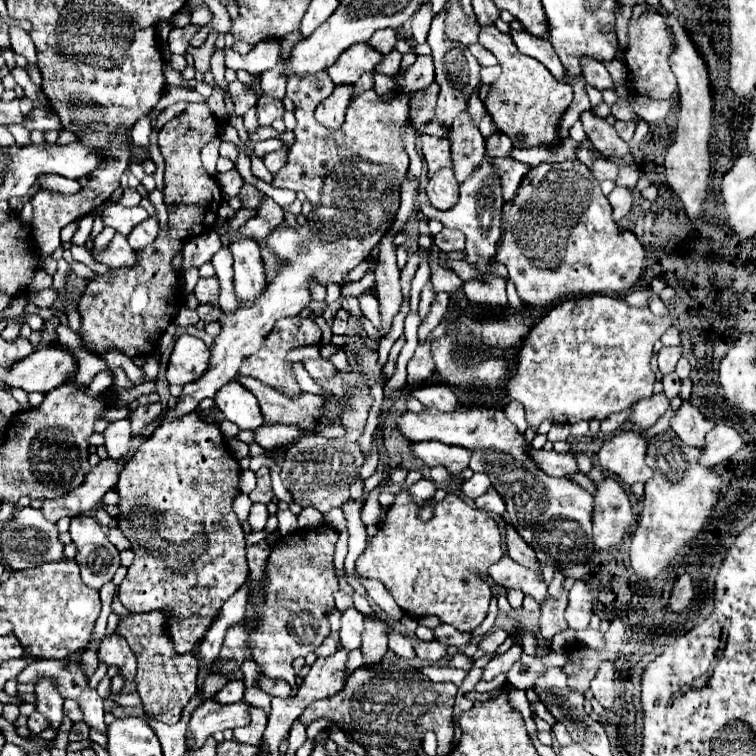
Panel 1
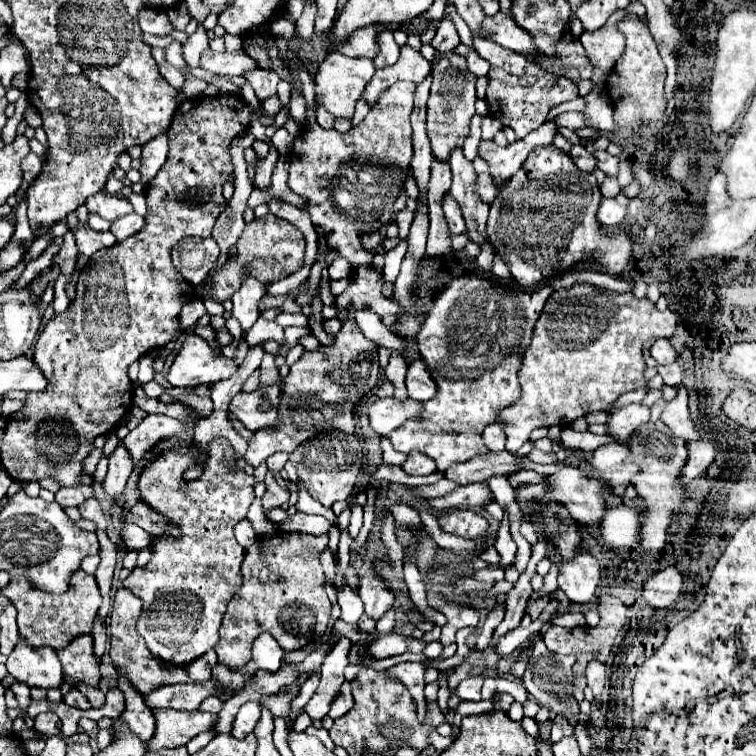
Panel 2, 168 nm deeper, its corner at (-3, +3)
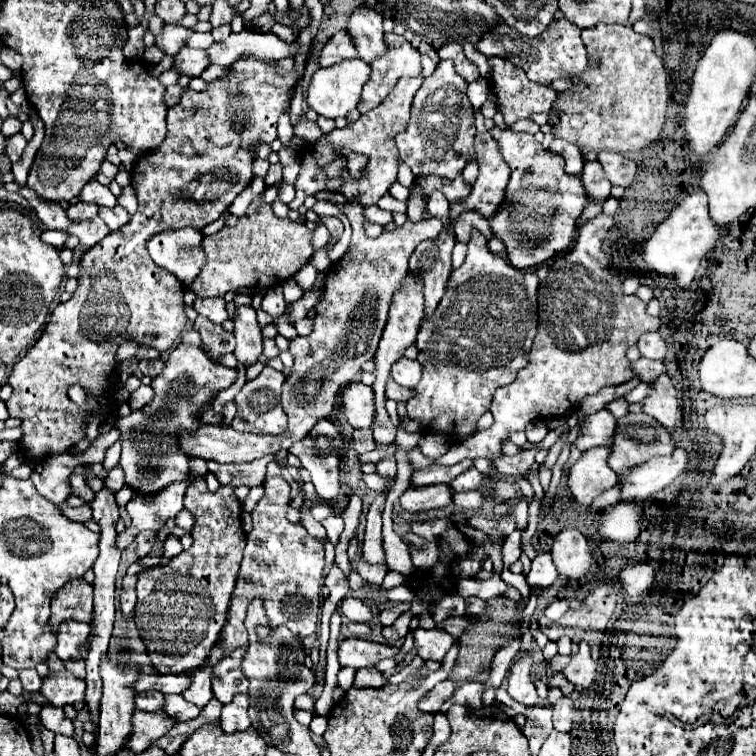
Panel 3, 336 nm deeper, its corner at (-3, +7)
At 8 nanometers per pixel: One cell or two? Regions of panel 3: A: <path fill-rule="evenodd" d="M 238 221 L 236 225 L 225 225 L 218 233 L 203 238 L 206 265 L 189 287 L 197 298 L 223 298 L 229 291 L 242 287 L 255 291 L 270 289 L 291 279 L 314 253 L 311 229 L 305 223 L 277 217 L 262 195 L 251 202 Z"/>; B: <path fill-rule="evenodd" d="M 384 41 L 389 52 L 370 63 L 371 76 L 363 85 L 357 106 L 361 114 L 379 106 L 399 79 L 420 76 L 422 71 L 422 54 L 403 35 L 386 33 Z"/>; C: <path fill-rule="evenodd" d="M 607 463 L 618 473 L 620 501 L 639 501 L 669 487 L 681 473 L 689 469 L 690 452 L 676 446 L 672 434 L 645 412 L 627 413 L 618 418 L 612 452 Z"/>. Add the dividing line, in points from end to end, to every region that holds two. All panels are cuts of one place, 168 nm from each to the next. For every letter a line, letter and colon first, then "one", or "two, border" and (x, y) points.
A: one
B: one
C: two, border (676, 446), (668, 455), (654, 456), (637, 464), (627, 473), (618, 474)

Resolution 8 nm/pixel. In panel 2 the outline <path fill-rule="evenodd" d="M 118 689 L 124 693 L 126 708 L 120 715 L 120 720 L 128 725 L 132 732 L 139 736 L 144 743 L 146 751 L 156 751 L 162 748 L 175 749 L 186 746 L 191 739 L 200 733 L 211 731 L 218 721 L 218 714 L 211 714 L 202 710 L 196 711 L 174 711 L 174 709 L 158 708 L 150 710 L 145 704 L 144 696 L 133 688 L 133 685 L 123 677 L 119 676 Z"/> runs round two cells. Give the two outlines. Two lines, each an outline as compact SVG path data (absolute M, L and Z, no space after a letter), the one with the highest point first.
M119 676L118 689L124 693L126 708L124 713L120 715L120 720L128 725L132 732L139 736L139 739L146 744L154 736L155 718L153 718L152 710L147 708L144 696L133 688L133 685L123 677Z
M158 708L152 710L152 715L155 718L155 731L151 740L144 744L146 751L186 746L195 736L211 731L218 721L218 714L202 710L174 711Z

